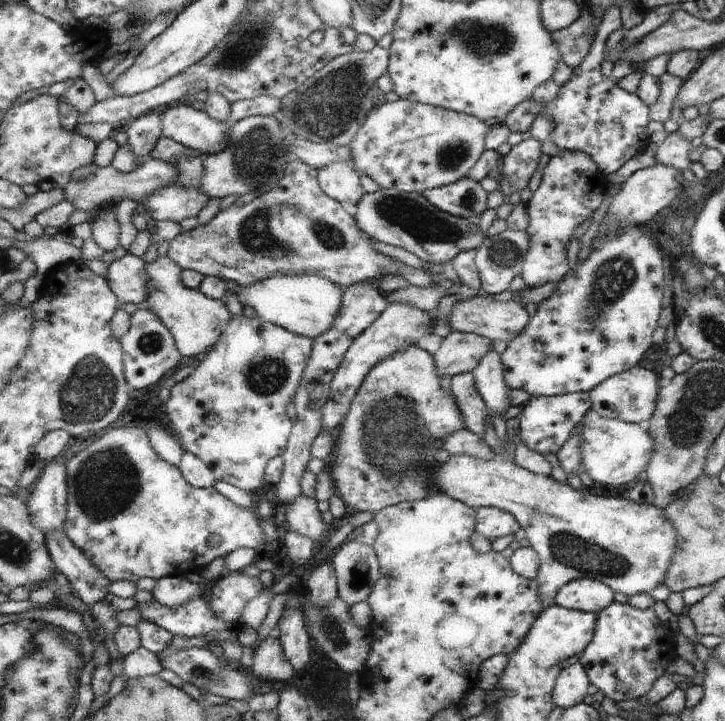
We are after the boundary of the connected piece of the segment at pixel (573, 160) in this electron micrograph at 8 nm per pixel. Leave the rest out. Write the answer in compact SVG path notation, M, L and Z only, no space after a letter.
M564 149L549 158L543 169L542 181L527 202L530 223L525 231L530 237L530 245L521 276L525 285L531 288L558 283L571 272L567 262L567 246L577 226L591 218L591 214L603 204L603 194L607 190L606 175L586 152Z

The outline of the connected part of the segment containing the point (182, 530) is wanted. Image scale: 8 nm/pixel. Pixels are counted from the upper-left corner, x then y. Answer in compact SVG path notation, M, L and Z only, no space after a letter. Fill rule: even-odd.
M133 422L129 426L120 429L109 428L107 433L95 439L89 446L86 446L84 450L75 454L66 465L67 482L69 484L68 518L64 524L63 531L67 533L67 536L75 543L75 546L78 546L87 555L87 558L90 558L90 561L96 567L99 567L99 570L103 574L106 574L107 578L110 578L112 582L128 580L135 583L137 580L145 578L145 576L158 581L160 578L169 575L182 574L184 576L186 572L203 572L216 558L225 557L230 552L241 547L257 548L259 544L269 541L263 533L261 524L259 524L259 516L256 514L255 509L239 508L237 504L231 502L229 498L226 498L214 487L204 489L195 488L190 482L187 482L178 465L173 466L157 456L157 452L151 448L147 431L141 427L141 424ZM211 536L219 536L219 546L209 546L209 538L211 538Z

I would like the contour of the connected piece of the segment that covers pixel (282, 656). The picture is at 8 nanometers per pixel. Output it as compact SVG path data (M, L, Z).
M266 638L252 657L249 670L256 679L286 684L295 678L293 665L288 661L282 644L278 639Z

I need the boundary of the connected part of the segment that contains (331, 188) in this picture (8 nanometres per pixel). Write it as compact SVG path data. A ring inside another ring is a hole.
M334 162L318 171L322 189L351 210L364 197L366 192L361 186L362 174L355 170L352 163Z

